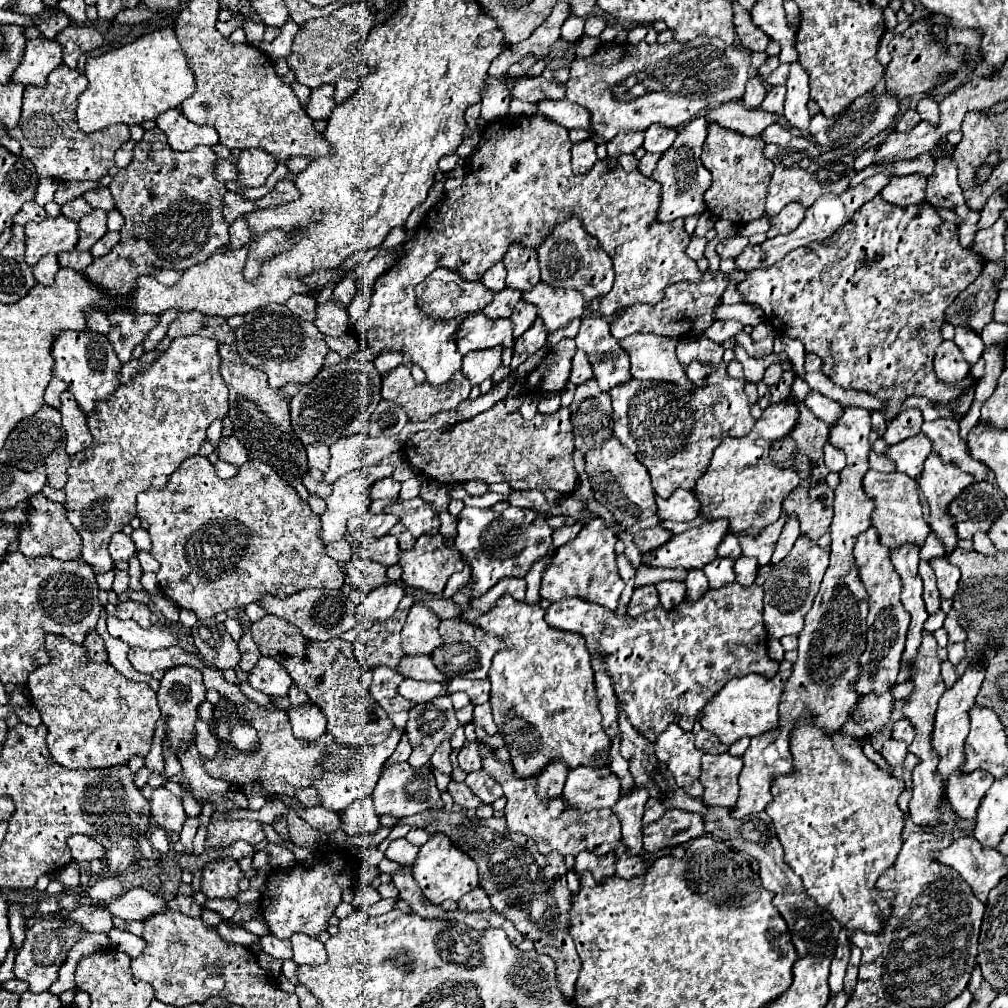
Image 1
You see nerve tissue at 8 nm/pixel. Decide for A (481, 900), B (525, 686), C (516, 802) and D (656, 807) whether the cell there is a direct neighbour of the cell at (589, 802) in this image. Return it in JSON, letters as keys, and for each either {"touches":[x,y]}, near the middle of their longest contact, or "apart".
{"A":"apart","B":{"touches":[587,765]},"C":{"touches":[579,809]},"D":"apart"}

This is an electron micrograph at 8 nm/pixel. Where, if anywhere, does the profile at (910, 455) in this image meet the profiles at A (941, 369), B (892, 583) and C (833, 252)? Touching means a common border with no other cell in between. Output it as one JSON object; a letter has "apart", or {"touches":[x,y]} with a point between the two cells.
{"A":"apart","B":"apart","C":"apart"}

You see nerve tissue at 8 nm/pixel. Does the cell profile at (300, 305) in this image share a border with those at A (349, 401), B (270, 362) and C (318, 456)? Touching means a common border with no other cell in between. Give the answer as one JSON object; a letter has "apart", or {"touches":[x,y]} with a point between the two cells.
{"A":"apart","B":{"touches":[296,314]},"C":"apart"}

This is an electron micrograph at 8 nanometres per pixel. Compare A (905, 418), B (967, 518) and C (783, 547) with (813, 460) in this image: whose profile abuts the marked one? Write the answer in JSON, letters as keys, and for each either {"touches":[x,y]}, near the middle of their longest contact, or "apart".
{"A":"apart","B":"apart","C":{"touches":[798,521]}}

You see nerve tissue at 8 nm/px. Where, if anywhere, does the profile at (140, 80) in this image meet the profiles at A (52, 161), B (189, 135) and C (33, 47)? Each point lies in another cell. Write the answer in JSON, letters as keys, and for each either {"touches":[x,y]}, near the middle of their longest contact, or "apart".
{"A":{"touches":[76,118]},"B":{"touches":[165,111]},"C":"apart"}

